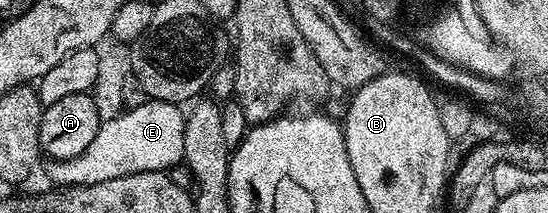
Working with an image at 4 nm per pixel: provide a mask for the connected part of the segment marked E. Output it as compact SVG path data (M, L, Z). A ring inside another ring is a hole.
M157 99L145 101L137 107L121 110L121 115L113 119L105 118L101 122L94 141L78 157L73 159L54 159L43 164L44 171L60 183L61 188L81 187L82 185L98 185L98 181L114 181L114 177L126 177L130 173L146 173L147 171L163 171L175 168L183 160L183 127L185 112L177 104L163 103Z

